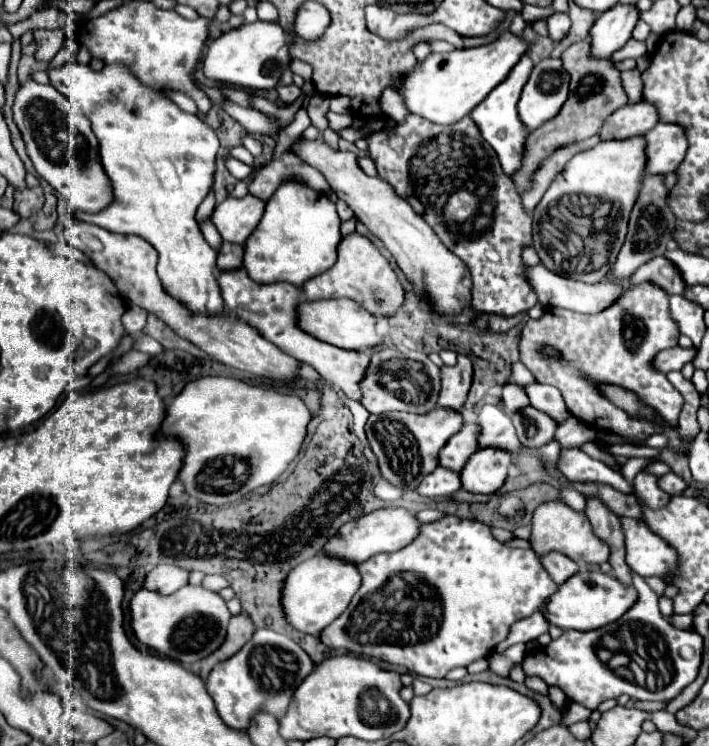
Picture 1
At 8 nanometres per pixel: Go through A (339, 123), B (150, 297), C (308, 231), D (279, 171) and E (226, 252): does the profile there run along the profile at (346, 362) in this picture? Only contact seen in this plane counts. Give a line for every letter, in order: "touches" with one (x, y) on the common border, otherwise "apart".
A: apart
B: touches (262, 334)
C: touches (269, 282)
D: apart
E: touches (231, 269)

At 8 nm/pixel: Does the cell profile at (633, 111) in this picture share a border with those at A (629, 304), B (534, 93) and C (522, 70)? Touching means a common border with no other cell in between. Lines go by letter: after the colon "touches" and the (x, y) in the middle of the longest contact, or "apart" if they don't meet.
A: apart
B: apart
C: apart

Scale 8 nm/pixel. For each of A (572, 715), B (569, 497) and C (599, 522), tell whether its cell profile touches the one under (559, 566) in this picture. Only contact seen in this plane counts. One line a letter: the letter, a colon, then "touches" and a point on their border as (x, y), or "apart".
A: apart
B: apart
C: apart

